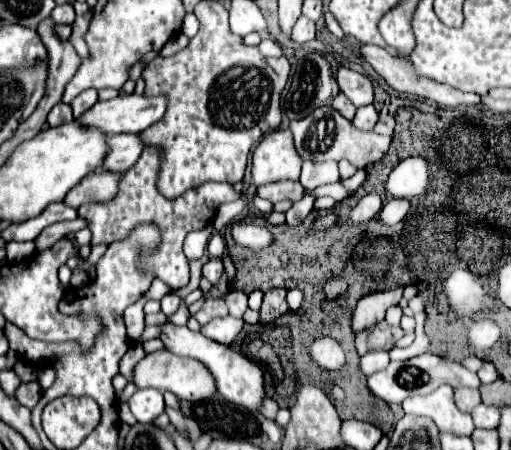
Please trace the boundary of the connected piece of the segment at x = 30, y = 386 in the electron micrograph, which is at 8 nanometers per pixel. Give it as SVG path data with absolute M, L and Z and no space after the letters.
M32 381L32 383L22 383L22 385L18 387L18 391L16 391L16 399L18 399L24 407L28 407L28 409L32 409L32 405L38 403L40 395L42 395L42 391L40 391L40 385L38 385L36 381Z

